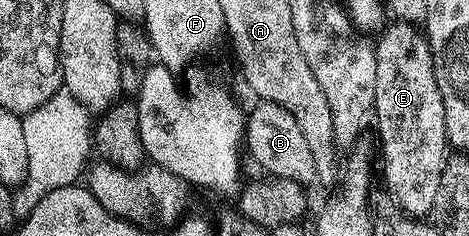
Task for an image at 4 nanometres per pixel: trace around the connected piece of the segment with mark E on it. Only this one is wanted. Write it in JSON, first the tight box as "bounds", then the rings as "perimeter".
{"bounds":[373,21,447,219],"perimeter":[[[394,21],[392,24],[386,25],[380,31],[379,37],[381,39],[375,42],[375,49],[373,55],[377,63],[375,64],[375,100],[373,101],[373,109],[375,111],[375,122],[377,118],[377,132],[381,136],[381,154],[385,157],[385,186],[389,189],[391,197],[397,201],[396,209],[400,213],[416,219],[424,219],[429,211],[431,200],[434,199],[435,192],[440,184],[441,174],[445,170],[445,163],[447,159],[447,139],[445,137],[445,105],[441,99],[441,93],[437,87],[437,81],[433,75],[433,54],[429,50],[429,43],[424,35],[411,24]]]}

